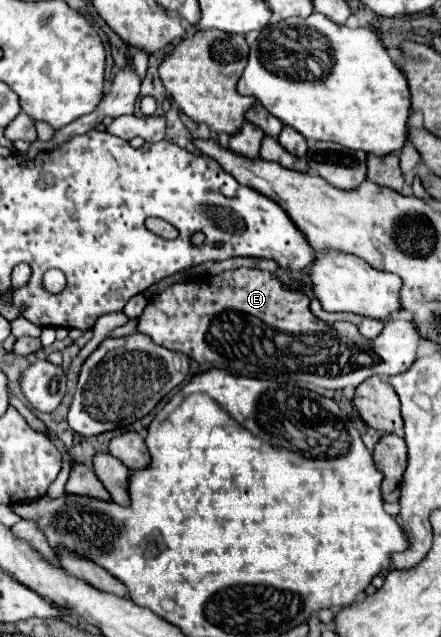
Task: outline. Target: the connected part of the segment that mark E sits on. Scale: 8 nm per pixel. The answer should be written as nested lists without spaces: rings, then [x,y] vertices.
[[[238,268],[226,274],[190,280],[182,284],[174,284],[166,288],[162,294],[154,296],[144,312],[138,318],[136,332],[150,336],[156,344],[178,350],[198,364],[210,362],[218,368],[228,368],[234,374],[250,376],[250,378],[266,378],[274,382],[292,382],[292,384],[314,384],[322,388],[346,388],[358,386],[370,376],[388,378],[394,374],[406,372],[416,360],[418,346],[422,336],[414,324],[412,314],[405,310],[394,312],[386,318],[382,336],[374,340],[362,338],[358,330],[350,322],[334,322],[326,324],[318,320],[310,308],[310,300],[302,292],[290,292],[282,288],[282,282],[276,274],[264,270],[246,270]]]

